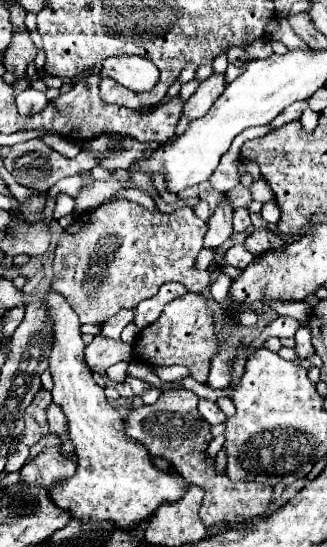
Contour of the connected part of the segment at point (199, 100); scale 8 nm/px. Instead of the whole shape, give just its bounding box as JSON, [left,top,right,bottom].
[174,74,226,138]

